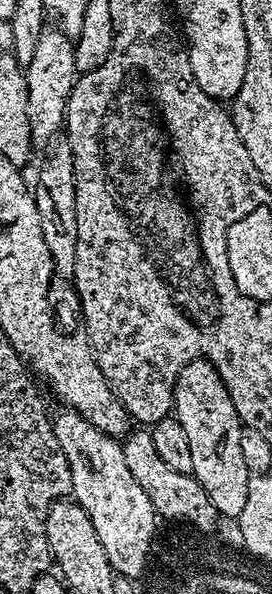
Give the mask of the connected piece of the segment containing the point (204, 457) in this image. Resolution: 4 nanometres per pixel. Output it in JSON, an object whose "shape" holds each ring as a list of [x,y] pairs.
{"shape":[[[206,358],[190,359],[175,380],[175,401],[173,403],[173,417],[179,422],[189,444],[189,456],[192,458],[191,474],[199,481],[201,488],[213,500],[213,508],[216,515],[223,514],[231,520],[238,519],[241,508],[245,508],[245,496],[249,496],[249,480],[251,472],[245,466],[244,457],[241,454],[241,430],[244,423],[239,421],[237,408],[233,408],[233,400],[213,364]]]}

